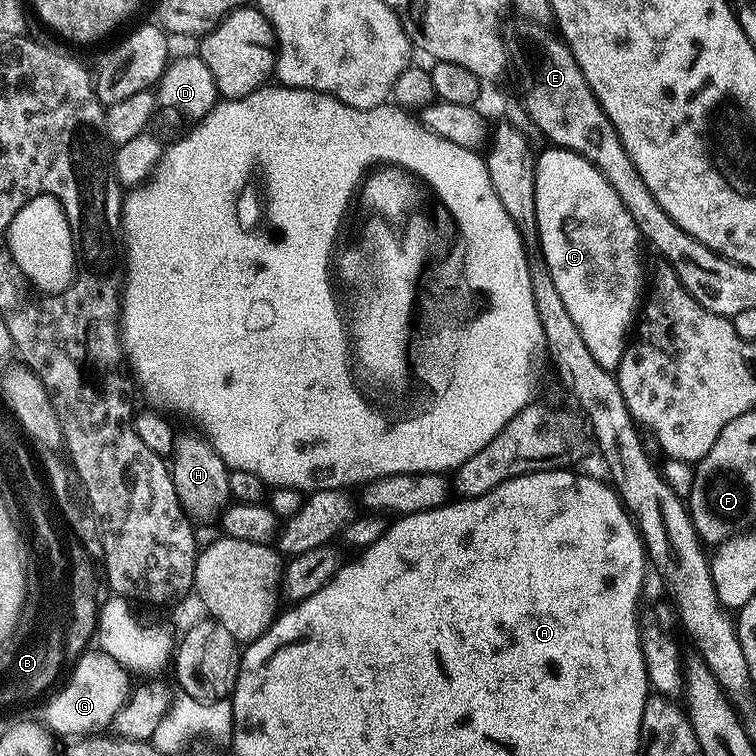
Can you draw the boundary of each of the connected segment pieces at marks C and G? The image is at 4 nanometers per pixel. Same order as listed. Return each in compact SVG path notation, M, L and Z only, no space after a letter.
M548 146L541 156L539 153L535 157L534 171L536 229L540 235L540 252L550 270L550 278L554 278L558 295L562 297L570 318L574 318L574 326L578 326L578 334L582 334L582 342L586 342L586 350L590 350L594 362L614 370L630 343L630 333L638 316L637 309L642 304L642 289L646 284L646 272L644 276L644 268L640 265L640 228L630 210L622 206L622 198L614 194L614 186L610 186L604 175L589 160L582 158L582 154Z
M99 650L81 653L71 665L71 672L72 677L65 682L64 689L61 692L53 691L47 697L49 700L44 708L43 723L60 738L83 738L103 733L129 700L130 673L114 658L110 658L110 654Z

